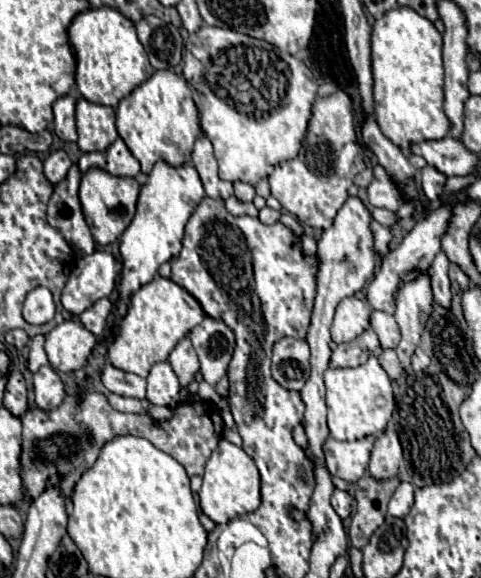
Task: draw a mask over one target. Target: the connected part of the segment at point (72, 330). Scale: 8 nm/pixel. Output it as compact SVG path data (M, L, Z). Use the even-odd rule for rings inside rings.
M65 320L45 336L49 364L59 372L75 372L87 364L97 338L79 320Z

